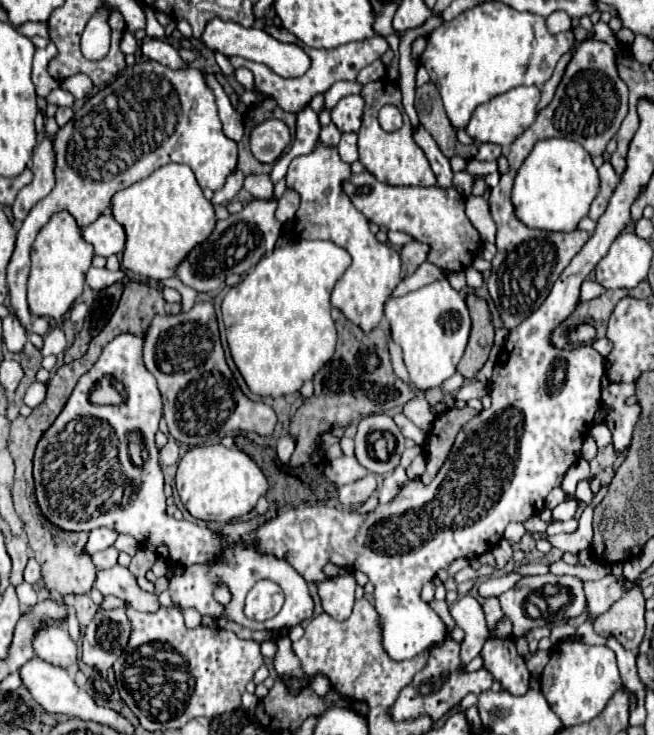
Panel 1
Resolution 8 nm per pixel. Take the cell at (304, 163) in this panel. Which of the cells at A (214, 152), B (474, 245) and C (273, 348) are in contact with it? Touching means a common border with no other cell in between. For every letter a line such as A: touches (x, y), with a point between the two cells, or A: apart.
A: apart
B: touches (352, 201)
C: touches (336, 245)

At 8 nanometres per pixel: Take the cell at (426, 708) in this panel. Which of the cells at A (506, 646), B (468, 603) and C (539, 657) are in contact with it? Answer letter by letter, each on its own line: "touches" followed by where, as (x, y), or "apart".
A: touches (490, 672)
B: touches (460, 655)
C: apart

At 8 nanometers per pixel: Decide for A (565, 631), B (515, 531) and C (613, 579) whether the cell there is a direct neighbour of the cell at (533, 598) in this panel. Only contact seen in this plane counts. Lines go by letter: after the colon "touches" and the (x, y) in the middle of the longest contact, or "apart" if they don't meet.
A: touches (558, 623)
B: apart
C: touches (585, 596)

